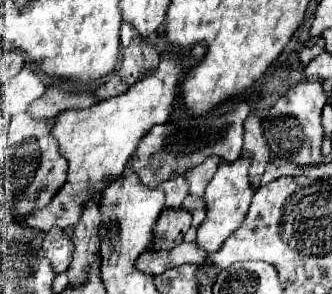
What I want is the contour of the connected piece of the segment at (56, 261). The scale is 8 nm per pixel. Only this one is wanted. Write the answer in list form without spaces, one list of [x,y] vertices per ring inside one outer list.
[[[52,228],[44,236],[40,254],[44,254],[50,260],[52,270],[56,274],[60,274],[60,272],[68,270],[68,266],[72,262],[72,250],[74,250],[74,246],[72,246],[72,240],[66,236],[66,232],[62,228]]]

